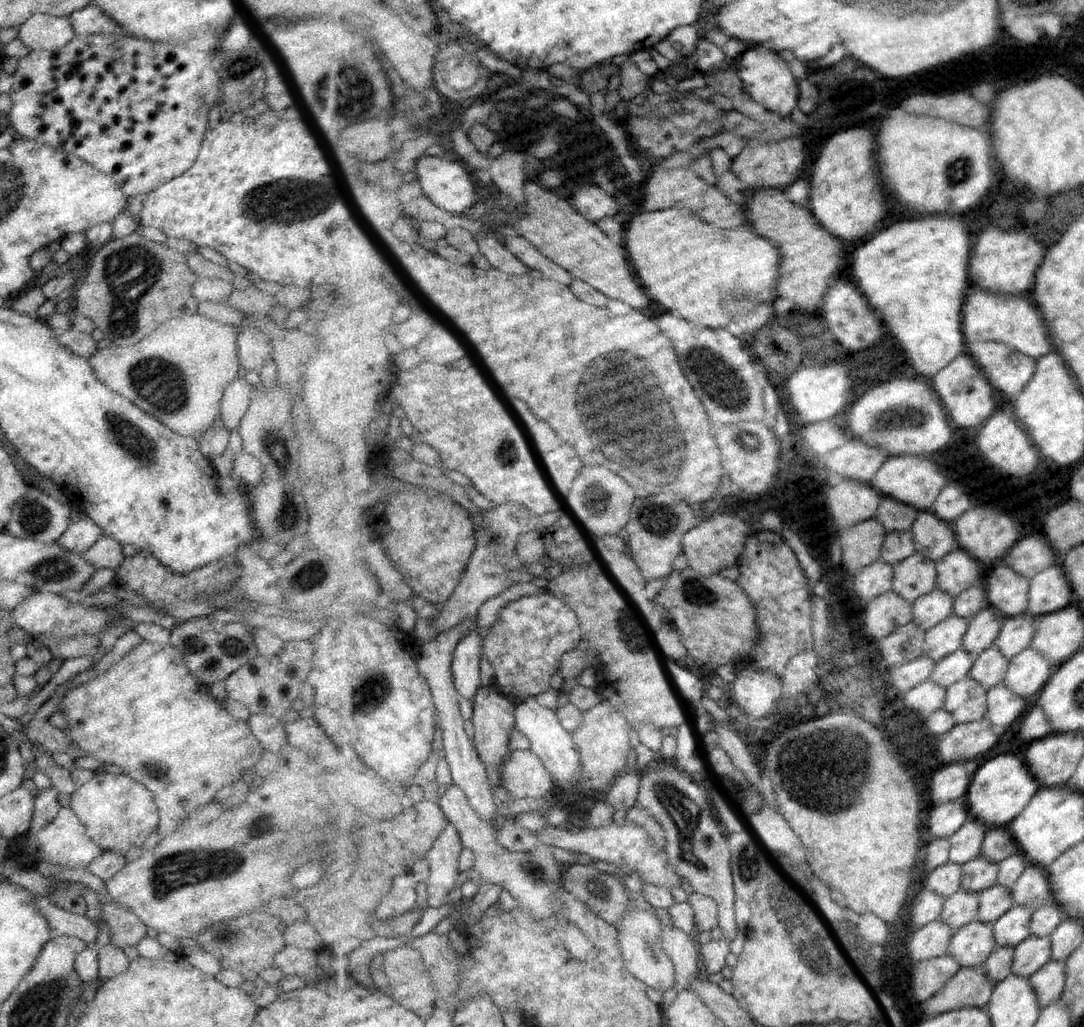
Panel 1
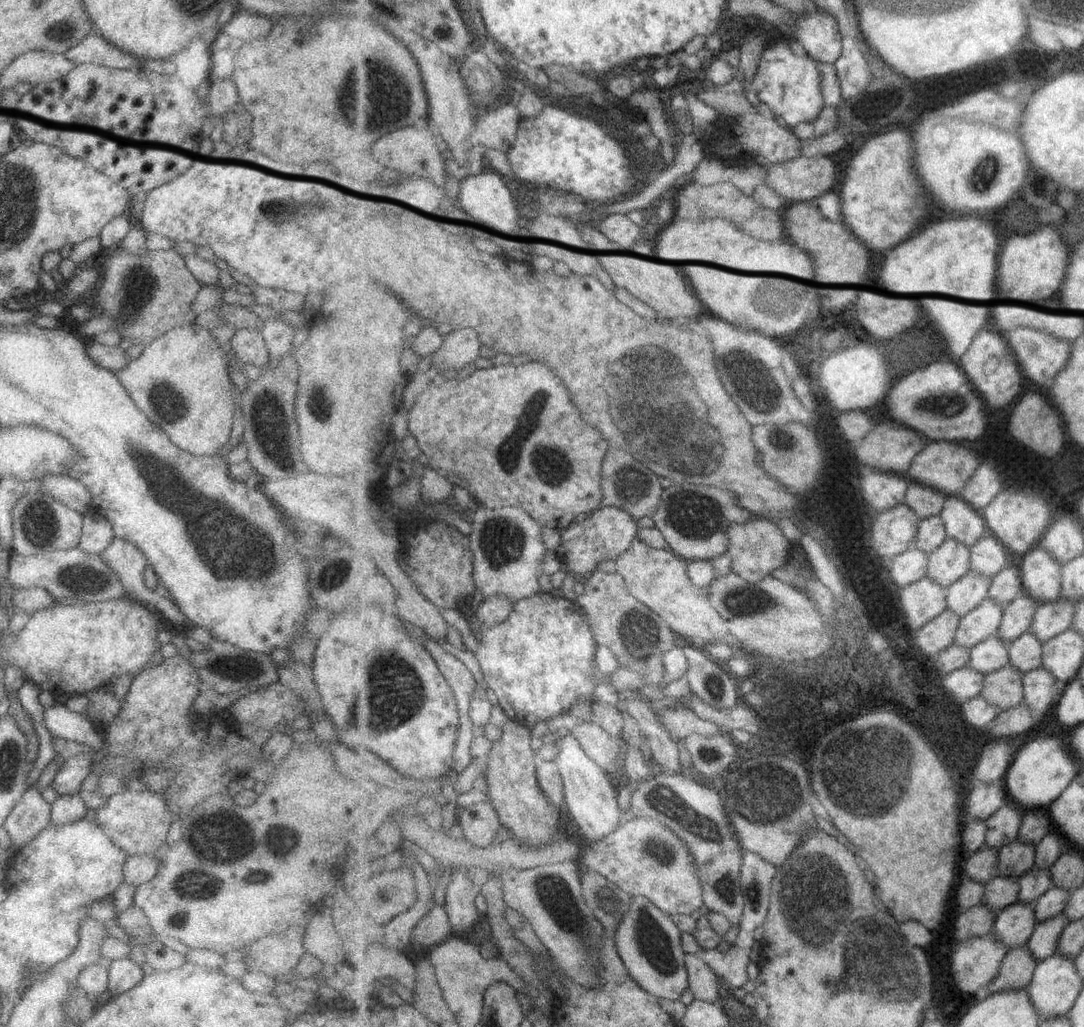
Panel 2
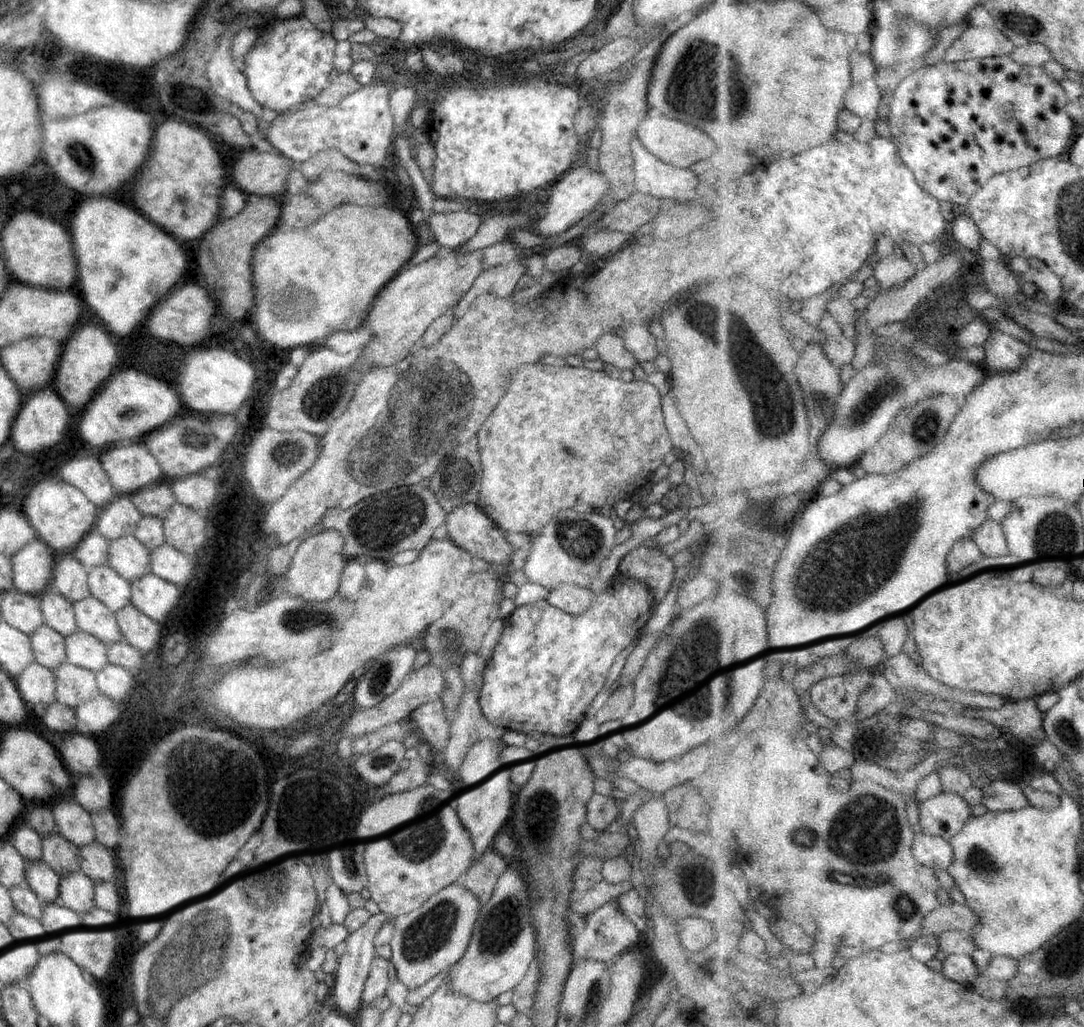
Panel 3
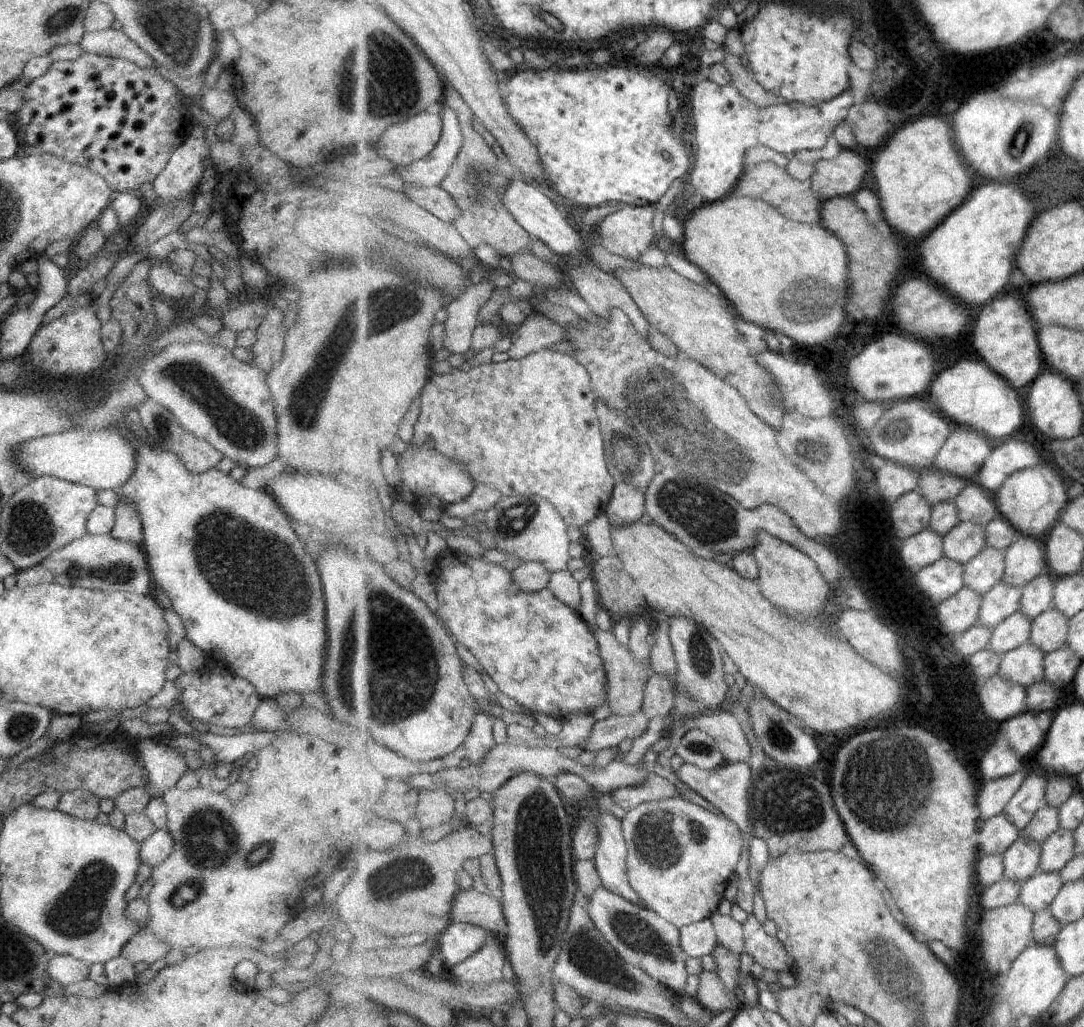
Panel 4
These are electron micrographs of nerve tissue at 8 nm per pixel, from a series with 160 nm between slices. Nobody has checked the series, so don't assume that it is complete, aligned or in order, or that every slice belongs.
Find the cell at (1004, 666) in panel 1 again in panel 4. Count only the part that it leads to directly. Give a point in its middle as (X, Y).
(1050, 631)

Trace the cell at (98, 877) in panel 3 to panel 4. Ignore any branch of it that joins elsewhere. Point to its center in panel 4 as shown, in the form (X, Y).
(999, 835)

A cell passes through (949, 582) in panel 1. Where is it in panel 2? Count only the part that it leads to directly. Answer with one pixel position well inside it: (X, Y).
(990, 557)

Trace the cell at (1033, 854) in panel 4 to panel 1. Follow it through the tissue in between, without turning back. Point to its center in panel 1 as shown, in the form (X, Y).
(962, 908)

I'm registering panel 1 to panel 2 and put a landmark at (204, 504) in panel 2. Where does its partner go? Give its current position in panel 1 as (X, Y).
(190, 490)

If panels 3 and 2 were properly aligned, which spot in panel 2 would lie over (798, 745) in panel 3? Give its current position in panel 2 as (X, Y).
(282, 752)

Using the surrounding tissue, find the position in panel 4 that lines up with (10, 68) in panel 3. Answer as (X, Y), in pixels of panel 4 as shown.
(1073, 67)

